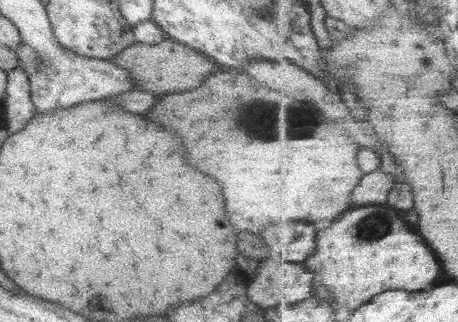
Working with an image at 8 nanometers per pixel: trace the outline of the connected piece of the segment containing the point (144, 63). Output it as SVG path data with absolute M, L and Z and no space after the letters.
M165 38L159 44L154 45L132 44L129 48L122 50L120 54L116 54L110 61L128 70L132 81L136 83L136 89L152 92L157 96L164 95L166 92L192 90L200 86L206 76L225 69L202 52L193 50L170 38Z

